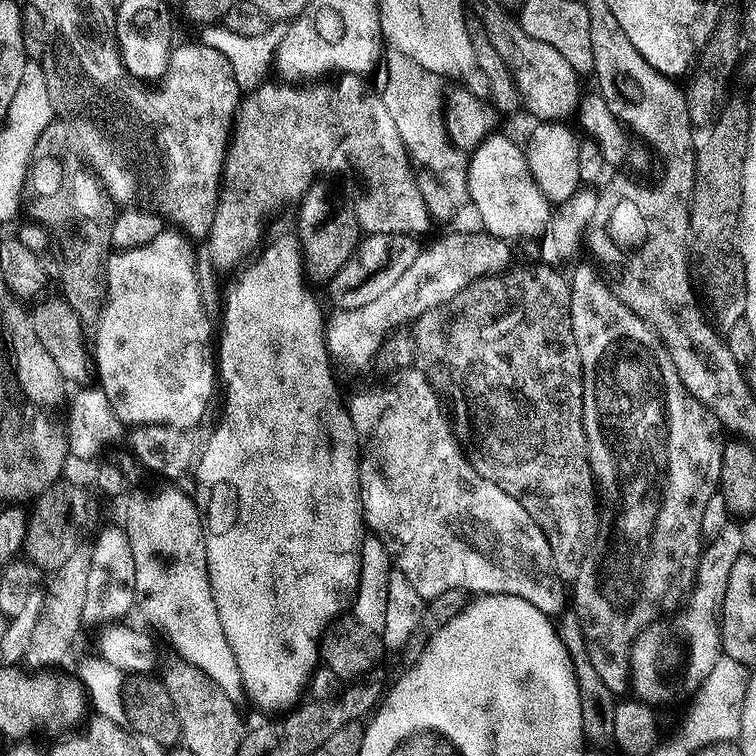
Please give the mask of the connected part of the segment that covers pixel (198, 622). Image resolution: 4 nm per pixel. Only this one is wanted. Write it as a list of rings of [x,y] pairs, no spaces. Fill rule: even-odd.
[[[168,488],[147,496],[144,492],[133,491],[127,497],[128,517],[122,520],[129,538],[130,552],[134,560],[135,595],[142,601],[148,616],[164,631],[166,639],[172,643],[175,655],[190,666],[202,670],[223,692],[236,694],[241,691],[240,675],[234,662],[234,654],[222,634],[222,624],[218,622],[218,612],[214,606],[212,591],[208,585],[206,570],[206,550],[204,549],[204,527],[200,525],[201,509],[184,492]]]

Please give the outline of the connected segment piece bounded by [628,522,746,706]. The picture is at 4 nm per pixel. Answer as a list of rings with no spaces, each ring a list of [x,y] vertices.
[[[730,522],[722,526],[718,538],[699,553],[696,578],[682,607],[673,611],[669,620],[657,618],[645,625],[632,641],[628,653],[628,679],[635,699],[653,706],[672,704],[675,700],[687,701],[695,696],[714,662],[718,662],[722,654],[719,614],[726,594],[726,578],[730,578],[734,561],[746,552],[744,532],[736,524],[739,523]]]

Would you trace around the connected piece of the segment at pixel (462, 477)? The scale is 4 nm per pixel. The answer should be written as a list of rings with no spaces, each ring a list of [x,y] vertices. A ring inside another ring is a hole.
[[[408,370],[400,378],[401,380],[397,384],[392,384],[389,388],[382,389],[381,392],[362,392],[352,401],[349,399],[346,404],[348,416],[352,420],[356,439],[360,446],[360,469],[358,470],[360,511],[367,531],[373,537],[381,540],[382,546],[391,556],[391,563],[394,565],[395,571],[406,576],[407,581],[414,586],[414,590],[421,595],[425,602],[438,598],[440,594],[448,590],[460,590],[463,594],[476,592],[472,594],[517,596],[530,602],[538,610],[542,610],[542,614],[546,614],[549,618],[559,617],[565,611],[565,609],[563,610],[564,604],[566,608],[566,588],[560,577],[556,575],[556,568],[552,565],[550,546],[539,526],[534,522],[534,518],[530,518],[530,514],[526,514],[526,510],[522,510],[522,506],[514,498],[510,498],[510,494],[506,494],[490,482],[486,482],[470,466],[468,459],[460,451],[460,445],[456,443],[449,417],[442,407],[442,401],[426,377],[421,372]]]

